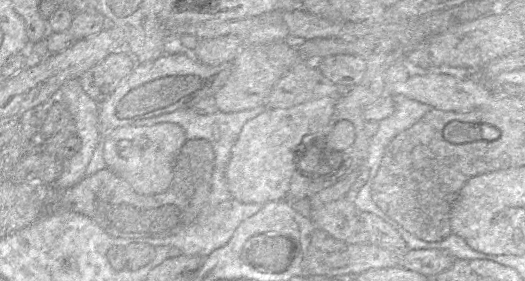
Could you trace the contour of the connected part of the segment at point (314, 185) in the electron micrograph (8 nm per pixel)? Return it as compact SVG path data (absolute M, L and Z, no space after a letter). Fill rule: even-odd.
M296 163L296 170L293 174L287 200L297 201L303 198L311 198L321 190L328 188L338 182L337 174L331 169L331 163L327 166L329 173L326 175L318 175L299 169Z

